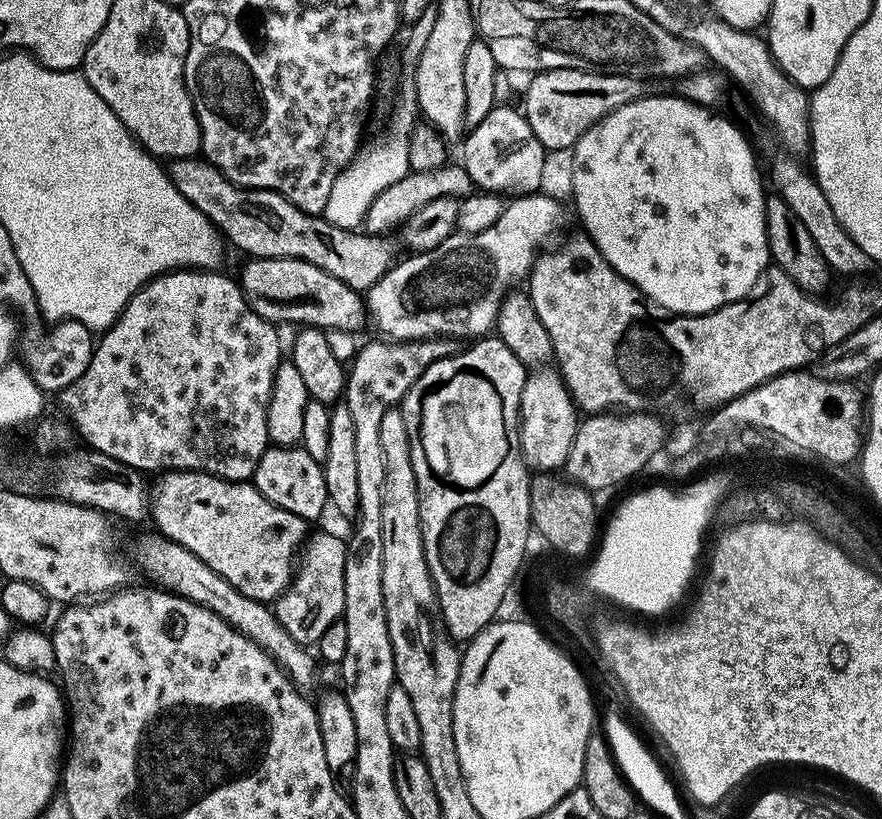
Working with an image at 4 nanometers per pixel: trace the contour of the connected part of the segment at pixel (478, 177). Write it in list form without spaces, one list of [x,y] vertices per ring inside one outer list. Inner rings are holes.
[[[519,107],[492,108],[490,114],[463,137],[463,144],[462,167],[466,174],[470,174],[477,189],[493,194],[509,192],[512,198],[532,194],[539,189],[546,150],[542,142],[538,142],[534,130],[530,130],[530,122]]]

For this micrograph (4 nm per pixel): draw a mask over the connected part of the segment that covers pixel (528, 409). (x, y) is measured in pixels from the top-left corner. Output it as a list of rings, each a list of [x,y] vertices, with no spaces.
[[[552,366],[533,371],[525,379],[520,395],[520,453],[529,469],[552,474],[563,469],[578,427],[577,405],[574,403],[564,377]]]

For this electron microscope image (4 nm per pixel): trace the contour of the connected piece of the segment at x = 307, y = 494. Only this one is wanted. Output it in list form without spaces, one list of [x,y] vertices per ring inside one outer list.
[[[269,446],[258,462],[251,483],[256,485],[260,493],[265,496],[274,507],[290,510],[305,522],[312,522],[323,514],[324,508],[329,507],[326,478],[321,461],[316,460],[303,446],[291,448],[277,448]]]

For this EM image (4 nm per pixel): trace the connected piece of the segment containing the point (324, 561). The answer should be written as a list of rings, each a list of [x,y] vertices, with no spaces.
[[[316,532],[307,537],[298,556],[288,589],[274,601],[274,613],[281,628],[294,642],[303,646],[319,645],[322,634],[344,615],[346,602],[346,544],[332,532]]]

